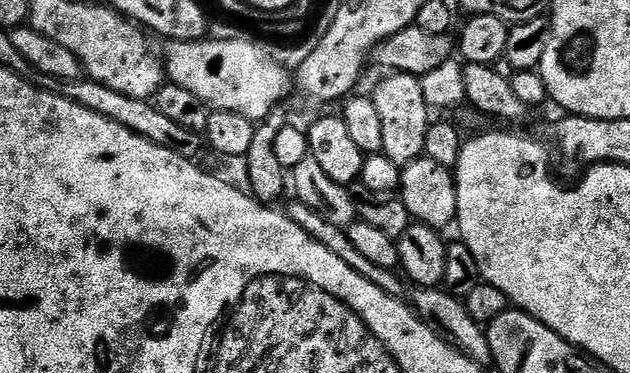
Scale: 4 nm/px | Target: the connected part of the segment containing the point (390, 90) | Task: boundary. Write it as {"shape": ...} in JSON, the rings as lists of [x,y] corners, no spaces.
{"shape":[[[407,72],[386,74],[382,81],[372,89],[376,110],[382,119],[384,146],[381,155],[392,158],[399,166],[416,162],[426,155],[425,143],[432,123],[432,109],[426,104],[422,81]]]}

